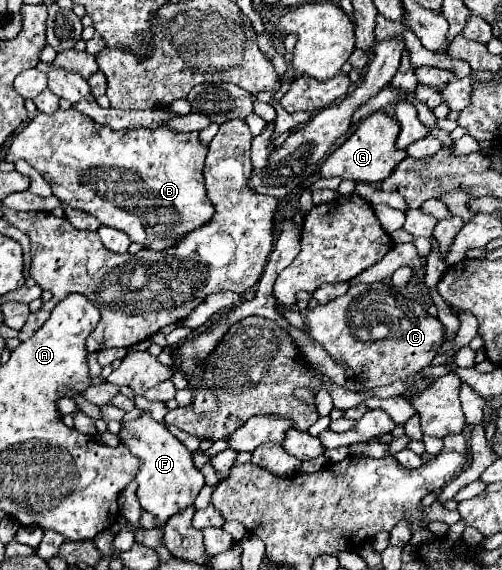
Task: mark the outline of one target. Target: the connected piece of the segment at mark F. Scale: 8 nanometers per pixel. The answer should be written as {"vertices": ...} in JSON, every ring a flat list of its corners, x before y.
{"vertices":[[143,411,137,419,121,423,119,439,143,463,135,477,139,483,137,497,141,507,155,515,157,527,163,527,171,515,183,511,187,505,193,505,199,489,205,485,205,479,201,471,195,469,191,451,167,429,165,423,155,421,149,411]]}

